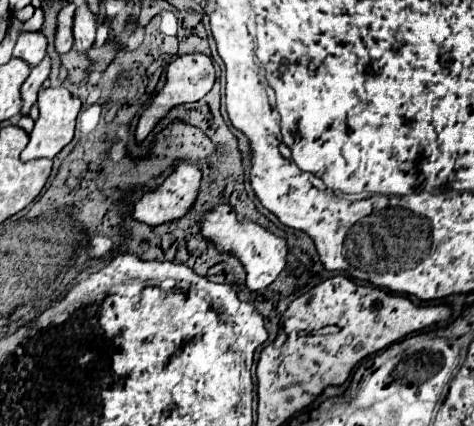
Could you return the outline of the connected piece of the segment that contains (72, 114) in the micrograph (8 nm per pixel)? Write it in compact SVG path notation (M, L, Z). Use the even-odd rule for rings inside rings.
M63 85L59 87L49 87L49 89L41 89L39 91L39 119L35 121L33 131L29 133L29 143L27 147L21 151L21 159L29 161L29 159L37 159L37 157L47 157L53 159L71 139L73 139L73 129L75 129L75 119L77 113L81 109L81 101L77 97L73 97Z

